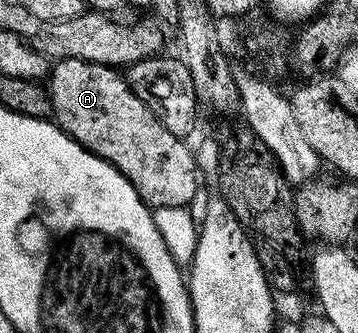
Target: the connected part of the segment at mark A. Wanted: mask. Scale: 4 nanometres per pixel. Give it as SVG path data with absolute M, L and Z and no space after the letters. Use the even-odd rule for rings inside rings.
M59 58L53 63L48 75L48 89L52 108L53 121L66 135L79 142L84 149L96 157L104 159L112 168L116 168L136 188L140 200L151 208L180 208L189 207L190 201L198 194L198 163L195 151L186 147L187 143L181 138L172 136L160 120L146 107L144 100L132 92L125 77L115 67L96 64L88 60L75 58Z

